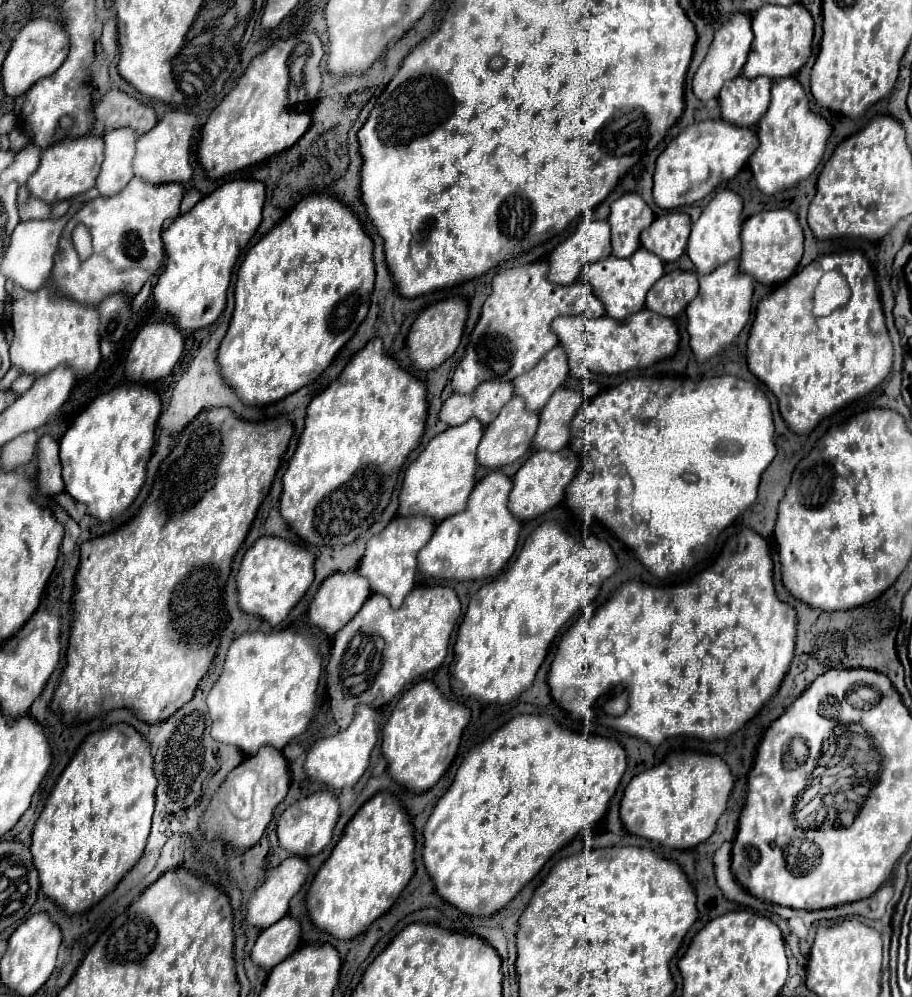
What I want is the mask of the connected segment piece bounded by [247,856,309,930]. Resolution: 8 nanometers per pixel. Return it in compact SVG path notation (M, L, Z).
M289 856L279 866L267 870L265 880L249 896L249 902L247 902L247 922L251 926L263 930L263 928L275 924L277 920L281 920L287 914L287 910L289 910L289 900L305 884L307 874L309 874L309 866L307 866L307 860L301 858L301 856Z

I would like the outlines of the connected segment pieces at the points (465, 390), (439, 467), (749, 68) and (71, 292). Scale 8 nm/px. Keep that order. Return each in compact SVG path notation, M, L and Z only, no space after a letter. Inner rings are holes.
M537 260L525 266L505 270L493 278L493 292L483 304L483 312L471 332L465 358L459 362L451 386L459 394L473 394L485 380L511 382L519 374L535 368L535 364L557 344L557 336L549 324L557 316L583 314L599 318L605 314L603 304L595 298L591 286L577 280L569 286L559 286L547 280L547 262Z
M469 418L465 424L447 428L437 434L425 450L411 462L403 476L403 486L399 494L399 514L413 516L425 514L435 522L445 520L451 514L461 512L467 506L467 498L475 486L475 452L483 436L483 426L477 418Z
M763 4L753 14L751 28L753 28L755 38L753 38L753 44L751 44L749 60L743 66L745 78L767 76L767 78L775 80L775 78L795 76L799 72L799 68L807 62L807 58L811 56L813 18L801 4L791 4L791 6Z
M133 178L127 184L127 188L123 188L119 194L109 196L109 198L99 196L99 198L83 204L83 208L69 220L69 224L63 230L63 238L61 238L59 250L55 254L55 266L49 276L49 284L55 286L57 294L69 296L71 300L77 300L87 306L99 306L111 294L123 294L127 300L131 300L143 288L143 284L161 268L161 262L165 256L163 242L161 242L161 228L167 218L179 216L179 204L181 204L183 192L185 192L183 186L177 182L153 186L153 184L145 184L141 178ZM79 222L83 222L89 228L89 234L93 238L93 254L83 262L79 260L73 240L71 240L71 232Z

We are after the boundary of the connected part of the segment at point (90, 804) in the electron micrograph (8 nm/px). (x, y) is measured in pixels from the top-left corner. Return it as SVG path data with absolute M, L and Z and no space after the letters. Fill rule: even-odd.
M129 724L125 734L119 728L107 728L87 736L69 766L59 776L35 828L33 828L33 864L39 872L41 890L65 912L81 914L95 906L105 894L113 892L121 878L135 866L145 850L151 832L157 778L151 766L151 752L143 736Z

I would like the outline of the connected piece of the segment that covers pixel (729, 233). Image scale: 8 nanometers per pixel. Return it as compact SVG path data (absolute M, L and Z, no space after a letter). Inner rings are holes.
M721 190L707 204L701 218L693 224L693 232L691 232L691 238L689 238L689 244L687 244L687 254L689 254L689 258L695 266L695 272L699 276L709 274L711 270L721 266L723 262L739 258L739 254L741 254L741 236L739 236L739 232L741 232L741 224L743 224L741 210L743 210L741 196L735 194L733 190Z

